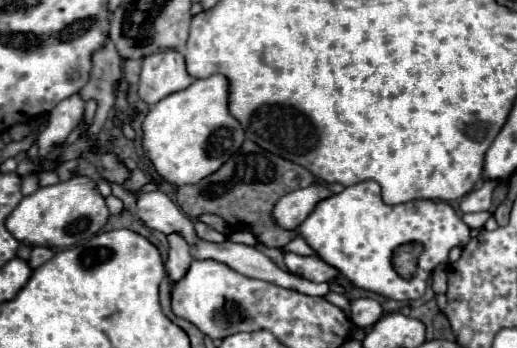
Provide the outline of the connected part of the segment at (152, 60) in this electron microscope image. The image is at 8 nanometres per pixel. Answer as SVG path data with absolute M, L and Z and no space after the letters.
M163 50L143 58L139 96L147 104L157 104L165 96L185 90L193 78L185 70L185 58L177 50Z

